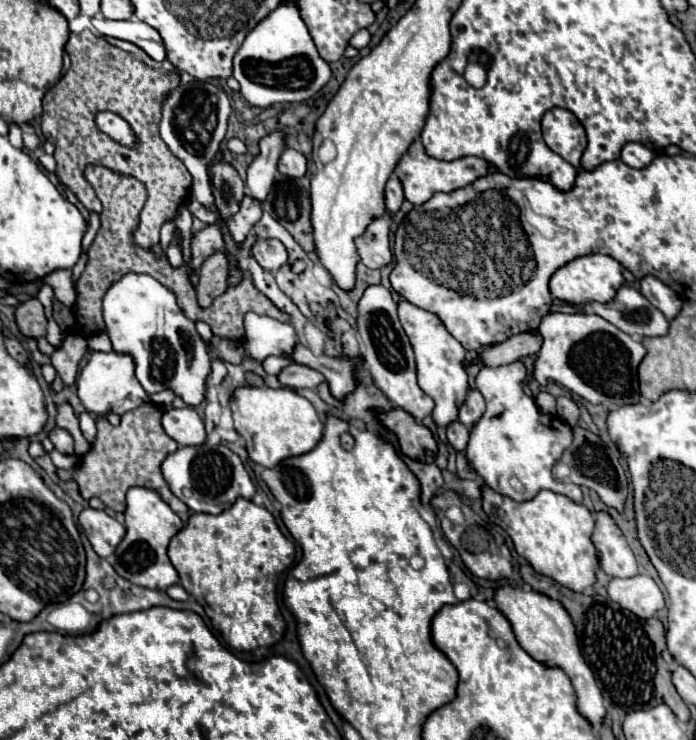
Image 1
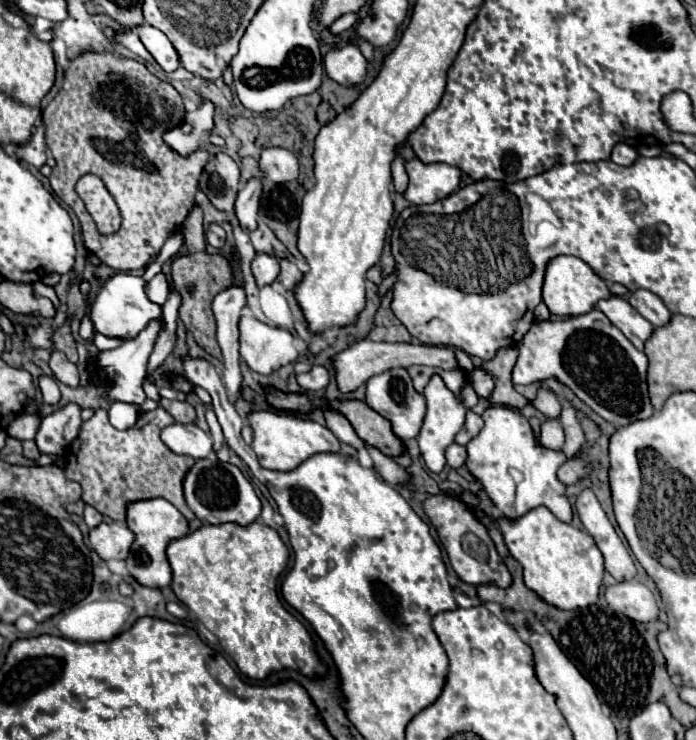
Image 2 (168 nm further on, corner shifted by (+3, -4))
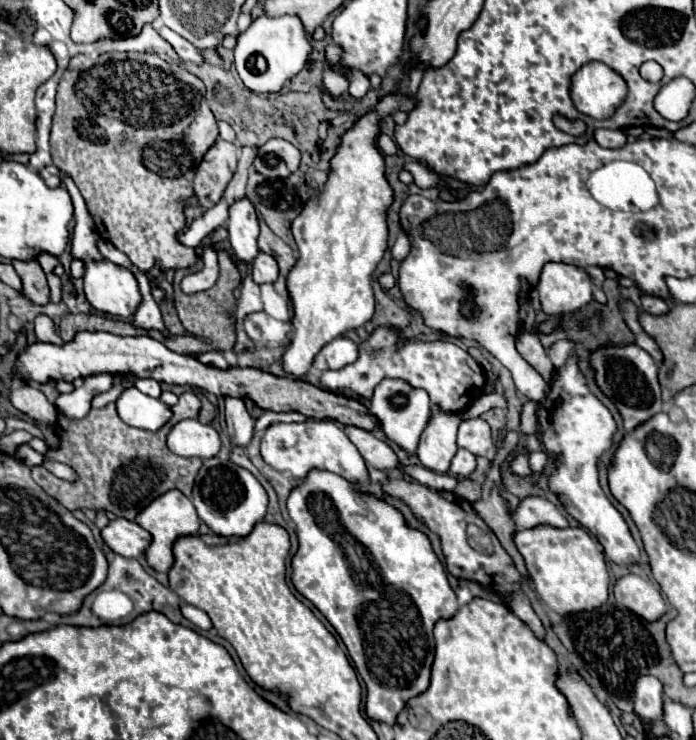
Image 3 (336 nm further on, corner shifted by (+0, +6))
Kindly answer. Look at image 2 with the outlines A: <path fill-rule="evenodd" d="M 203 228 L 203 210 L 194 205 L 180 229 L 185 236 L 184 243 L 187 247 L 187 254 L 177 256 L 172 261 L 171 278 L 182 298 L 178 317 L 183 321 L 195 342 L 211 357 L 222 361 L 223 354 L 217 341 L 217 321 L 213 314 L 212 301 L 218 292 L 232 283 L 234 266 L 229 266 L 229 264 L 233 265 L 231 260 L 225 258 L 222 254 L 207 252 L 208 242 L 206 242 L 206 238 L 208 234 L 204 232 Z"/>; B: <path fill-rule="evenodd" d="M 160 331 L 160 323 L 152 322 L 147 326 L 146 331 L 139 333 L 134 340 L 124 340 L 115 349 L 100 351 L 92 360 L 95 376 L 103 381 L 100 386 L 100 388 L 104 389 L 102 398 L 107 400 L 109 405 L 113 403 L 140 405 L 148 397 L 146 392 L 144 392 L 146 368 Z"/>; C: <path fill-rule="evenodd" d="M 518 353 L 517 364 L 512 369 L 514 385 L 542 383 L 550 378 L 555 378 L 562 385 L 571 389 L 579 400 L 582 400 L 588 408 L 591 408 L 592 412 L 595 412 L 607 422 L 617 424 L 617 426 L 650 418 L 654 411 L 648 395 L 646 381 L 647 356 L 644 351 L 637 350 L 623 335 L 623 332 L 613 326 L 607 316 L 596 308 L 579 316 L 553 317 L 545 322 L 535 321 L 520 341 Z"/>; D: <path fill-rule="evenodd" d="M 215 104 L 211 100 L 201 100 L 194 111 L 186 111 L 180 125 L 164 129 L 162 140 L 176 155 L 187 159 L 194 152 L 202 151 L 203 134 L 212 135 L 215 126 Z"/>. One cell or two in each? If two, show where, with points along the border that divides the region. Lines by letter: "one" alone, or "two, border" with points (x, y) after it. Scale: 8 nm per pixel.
A: one
B: one
C: one
D: one

